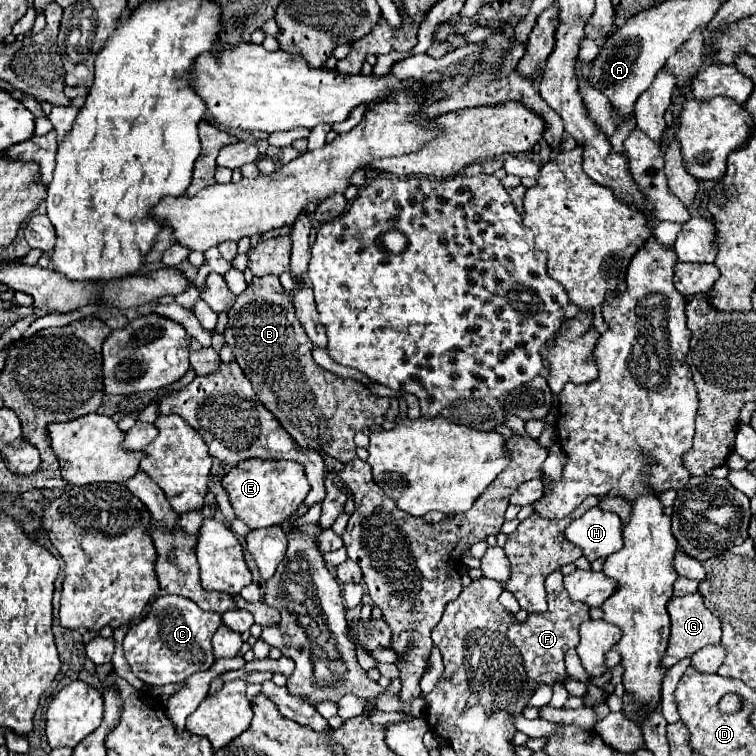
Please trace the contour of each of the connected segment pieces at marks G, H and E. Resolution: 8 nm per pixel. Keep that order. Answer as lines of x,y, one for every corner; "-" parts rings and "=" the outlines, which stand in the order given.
698,592
688,594
688,596
674,596
668,602
668,614
670,614
670,622
672,622
672,634
670,634
670,642
668,642
668,650
666,656
662,658
662,664
666,668
674,666
678,660
692,656
694,652
698,652
700,648
708,646
708,644
718,644
720,642
720,620
704,606
702,596
=
598,506
590,508
584,516
576,518
564,530
564,538
578,546
584,556
594,562
596,558
604,558
622,544
622,520
612,514
604,512
=
242,460
222,476
222,486
230,496
230,504
236,516
242,518
252,530
282,524
290,514
298,510
310,492
310,484
304,476
304,466
292,460

